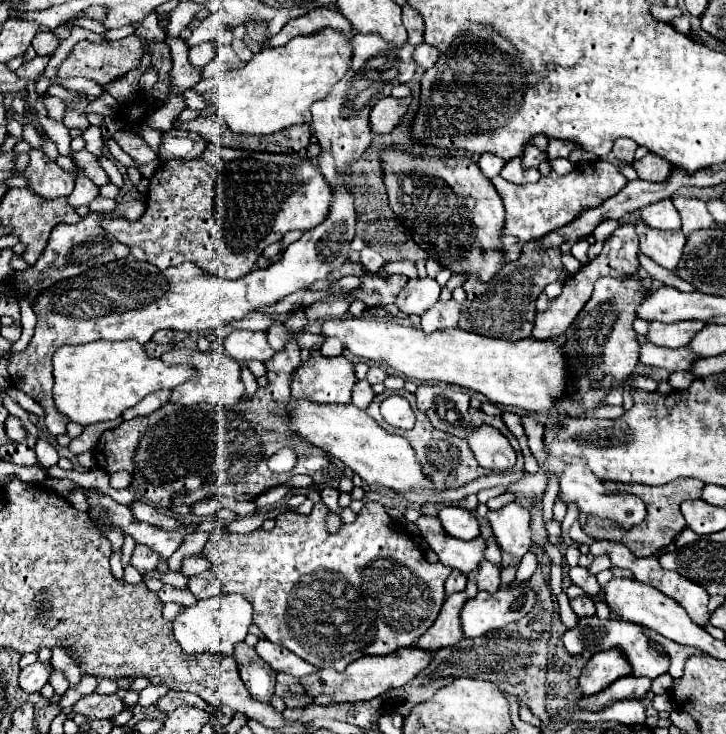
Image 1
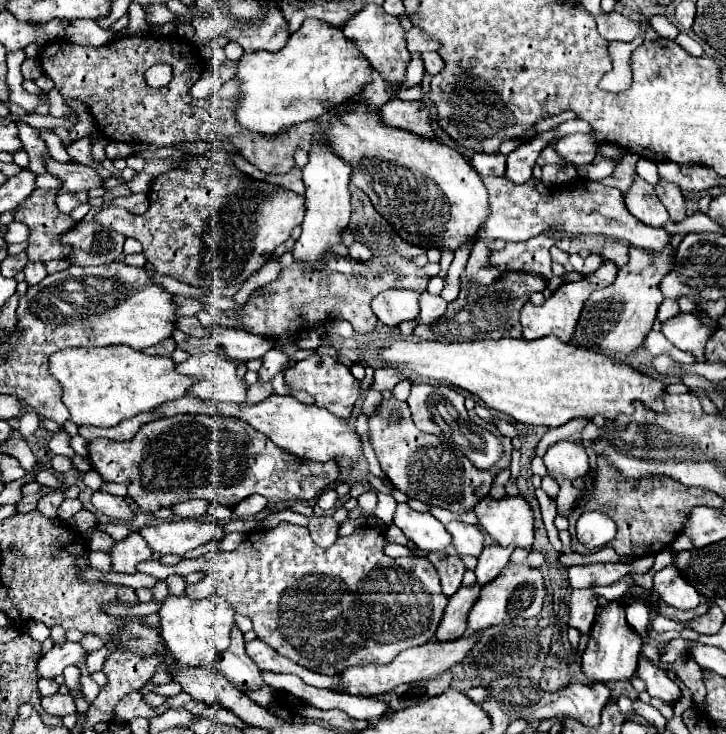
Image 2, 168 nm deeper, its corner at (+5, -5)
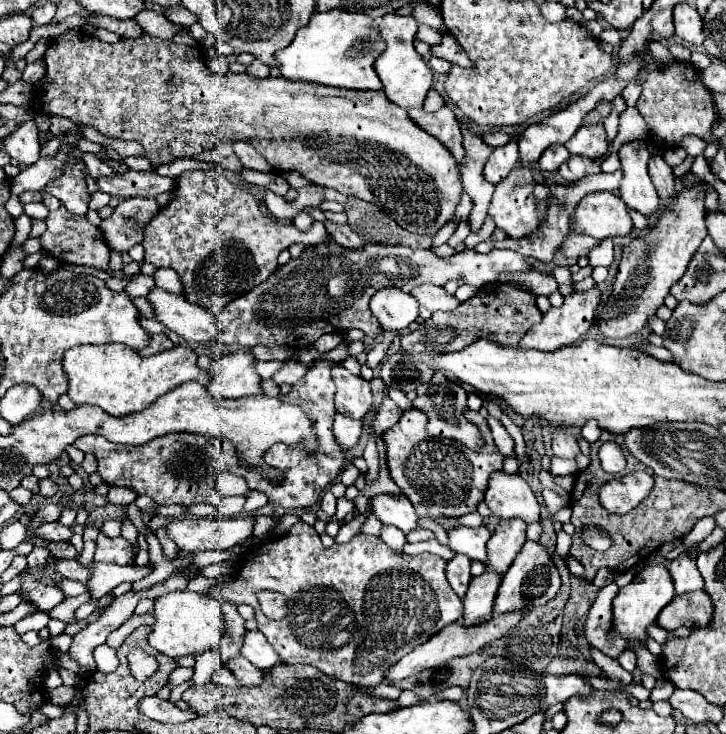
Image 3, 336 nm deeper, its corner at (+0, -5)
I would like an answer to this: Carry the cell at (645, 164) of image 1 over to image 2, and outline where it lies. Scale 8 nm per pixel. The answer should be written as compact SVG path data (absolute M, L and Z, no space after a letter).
M626 152L622 156L622 160L616 164L612 176L600 180L600 184L610 186L610 188L618 188L620 192L626 192L634 180L634 176L636 176L636 170L634 170L636 162L638 162L638 156L632 152Z

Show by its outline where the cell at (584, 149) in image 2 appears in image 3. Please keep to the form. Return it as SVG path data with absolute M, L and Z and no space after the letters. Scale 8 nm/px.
M603 124L581 126L577 130L577 134L569 142L565 142L565 148L571 154L587 156L591 160L597 160L597 158L605 156L605 152L607 152L607 140L605 140Z

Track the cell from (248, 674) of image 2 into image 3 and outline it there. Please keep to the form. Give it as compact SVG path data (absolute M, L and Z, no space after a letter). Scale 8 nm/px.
M217 598L221 608L223 608L223 618L227 624L227 632L225 638L221 638L221 664L227 666L229 658L237 658L241 656L241 646L243 646L243 638L245 638L245 620L239 616L237 608L231 602L225 602L221 598Z

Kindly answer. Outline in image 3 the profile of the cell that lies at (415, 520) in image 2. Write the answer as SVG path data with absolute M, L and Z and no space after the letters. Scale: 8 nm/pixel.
M379 494L373 498L373 514L383 522L397 526L405 534L419 528L419 516L405 496Z

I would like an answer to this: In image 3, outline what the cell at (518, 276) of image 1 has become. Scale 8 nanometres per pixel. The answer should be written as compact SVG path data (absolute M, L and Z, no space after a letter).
M493 282L489 286L479 288L479 292L467 300L461 302L451 312L433 312L433 316L423 322L415 332L401 338L401 346L407 352L457 352L471 342L485 338L503 346L517 346L519 340L525 336L525 332L541 322L541 310L537 308L537 296L529 290L511 284L511 282Z

